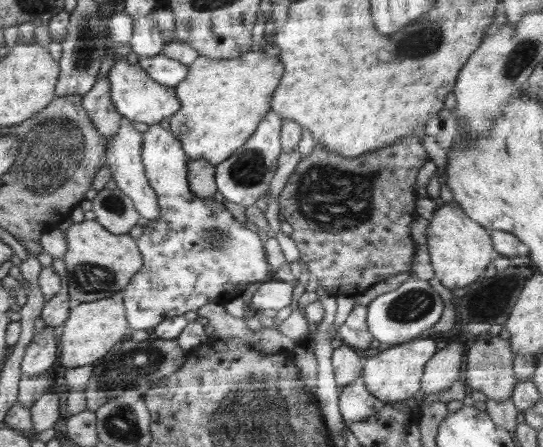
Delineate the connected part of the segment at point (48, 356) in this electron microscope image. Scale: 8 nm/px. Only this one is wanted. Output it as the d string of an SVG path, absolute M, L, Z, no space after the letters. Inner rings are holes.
M46 326L37 333L26 349L20 369L29 376L40 375L48 371L56 361L57 341L52 326Z

